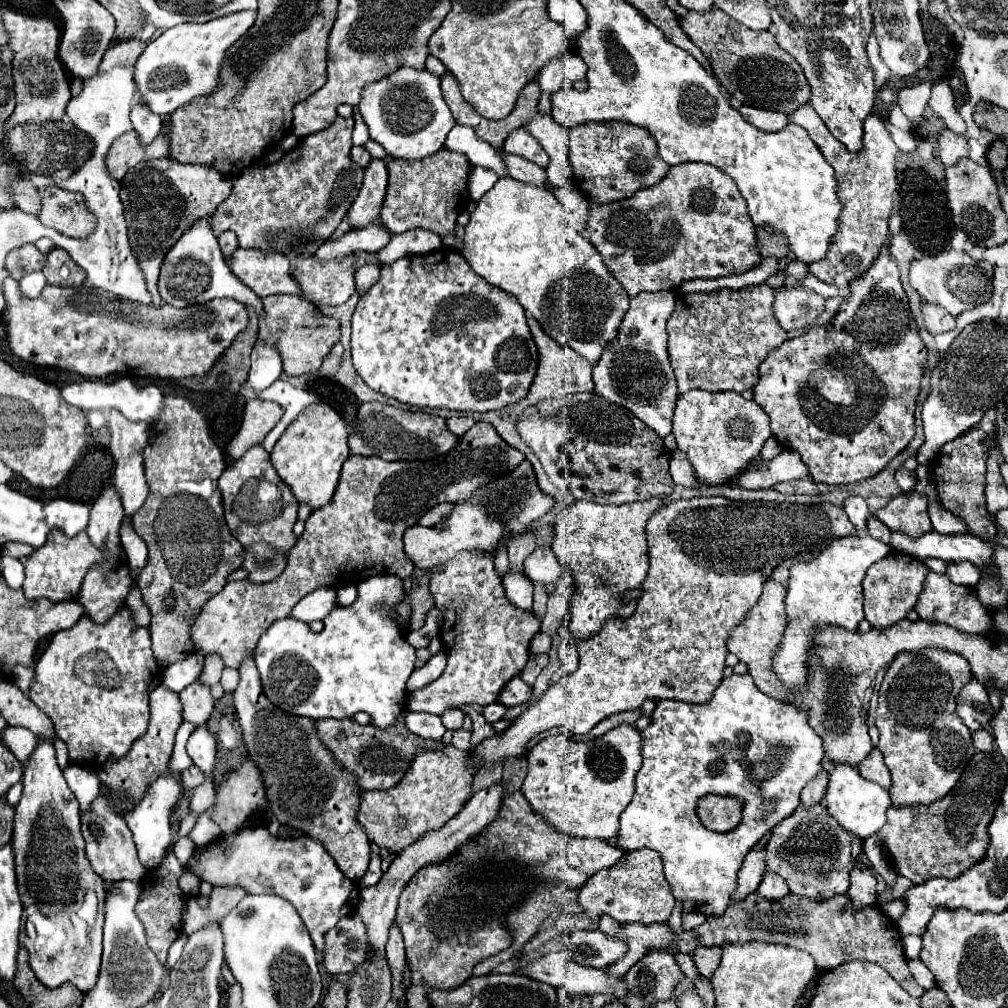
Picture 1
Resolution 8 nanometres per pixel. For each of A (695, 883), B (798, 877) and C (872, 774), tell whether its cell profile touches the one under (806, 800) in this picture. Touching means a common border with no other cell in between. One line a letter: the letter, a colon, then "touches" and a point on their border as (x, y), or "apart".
A: touches (807, 784)
B: touches (811, 806)
C: apart

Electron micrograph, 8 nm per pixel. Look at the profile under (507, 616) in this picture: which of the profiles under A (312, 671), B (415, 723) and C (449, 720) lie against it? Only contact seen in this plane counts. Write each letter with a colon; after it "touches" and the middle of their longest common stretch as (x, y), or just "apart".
A: touches (406, 701)
B: touches (423, 711)
C: touches (449, 709)

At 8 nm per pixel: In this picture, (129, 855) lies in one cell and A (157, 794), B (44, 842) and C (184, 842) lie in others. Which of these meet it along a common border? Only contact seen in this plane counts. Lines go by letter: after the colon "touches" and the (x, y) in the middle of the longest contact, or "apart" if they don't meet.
A: touches (134, 843)
B: touches (86, 853)
C: apart

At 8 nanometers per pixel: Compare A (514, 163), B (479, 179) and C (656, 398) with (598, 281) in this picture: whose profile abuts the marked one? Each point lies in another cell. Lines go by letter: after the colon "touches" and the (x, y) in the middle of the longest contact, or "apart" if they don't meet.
A: touches (528, 183)
B: touches (487, 190)
C: touches (616, 335)

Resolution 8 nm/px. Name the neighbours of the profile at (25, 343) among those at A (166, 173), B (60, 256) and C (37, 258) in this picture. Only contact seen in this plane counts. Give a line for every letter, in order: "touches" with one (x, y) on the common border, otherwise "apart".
A: touches (157, 306)
B: touches (62, 285)
C: touches (13, 277)

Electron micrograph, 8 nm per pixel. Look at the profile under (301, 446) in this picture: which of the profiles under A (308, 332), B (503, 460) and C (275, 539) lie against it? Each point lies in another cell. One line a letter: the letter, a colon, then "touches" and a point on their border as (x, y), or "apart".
A: apart
B: touches (336, 487)
C: touches (281, 480)

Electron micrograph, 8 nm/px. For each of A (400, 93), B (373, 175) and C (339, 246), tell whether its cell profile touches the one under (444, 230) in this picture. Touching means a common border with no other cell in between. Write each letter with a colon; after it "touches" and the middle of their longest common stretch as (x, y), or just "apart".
A: touches (416, 159)
B: touches (386, 187)
C: touches (387, 229)

